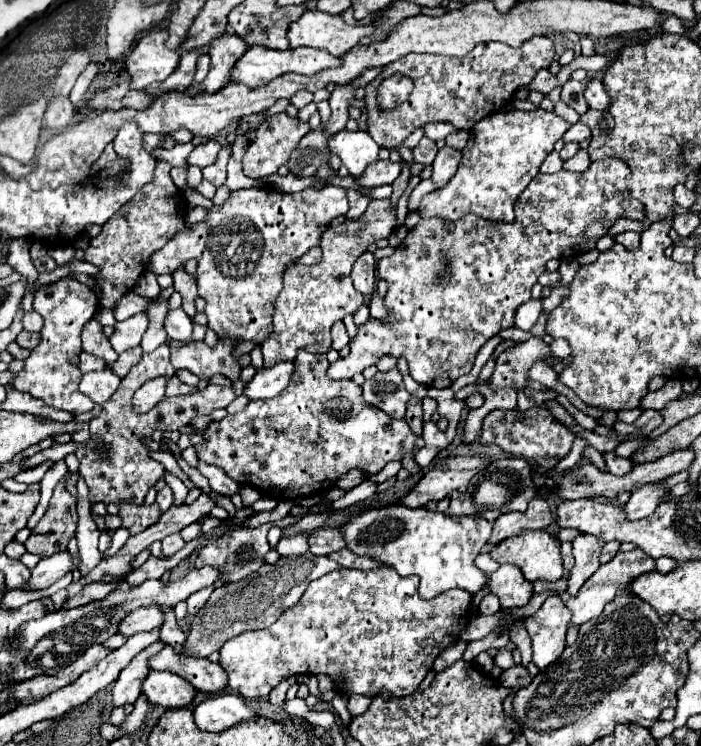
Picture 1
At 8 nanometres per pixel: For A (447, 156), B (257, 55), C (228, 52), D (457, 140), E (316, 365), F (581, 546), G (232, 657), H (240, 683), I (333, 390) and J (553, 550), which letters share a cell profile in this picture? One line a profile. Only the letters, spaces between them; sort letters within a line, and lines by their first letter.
A
B
C
D
E I
F
G H
J

